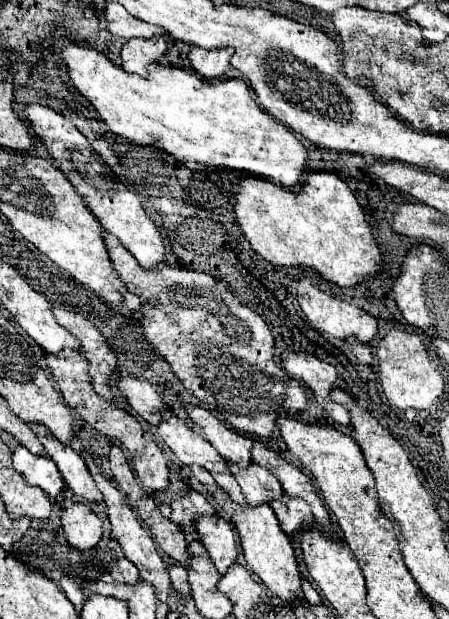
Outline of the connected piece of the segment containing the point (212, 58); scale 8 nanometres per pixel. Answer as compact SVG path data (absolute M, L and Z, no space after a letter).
M191 47L189 61L191 61L191 67L205 79L217 79L229 69L231 55L233 55L231 47L211 49L211 51L201 47Z

